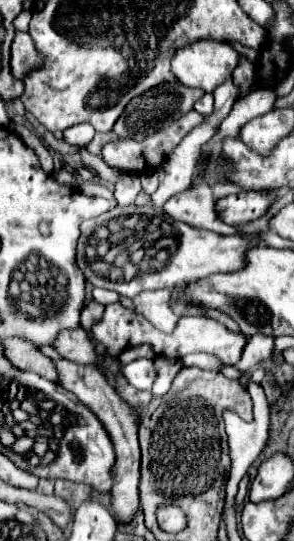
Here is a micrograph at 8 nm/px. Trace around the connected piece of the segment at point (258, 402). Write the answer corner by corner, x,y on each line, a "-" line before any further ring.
249,381
249,393
253,397
253,407
255,407
255,419
253,423
245,423
237,413
233,411
223,411
223,421
225,421
225,431
227,431
227,443
229,443
229,455
231,455
231,471
229,479
225,483
225,509
235,505
235,495
237,495
237,483
241,477
247,473
249,465
257,459
257,455
263,451
265,441
267,441
267,429
269,429
269,403
265,399
263,387

